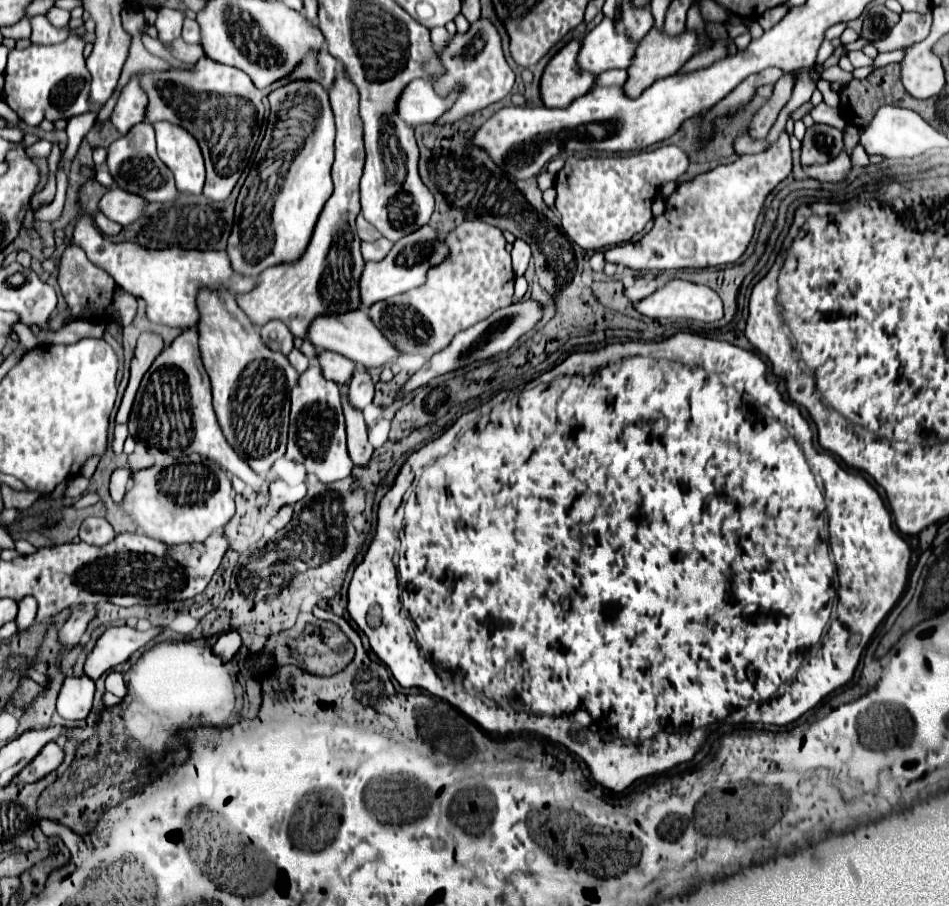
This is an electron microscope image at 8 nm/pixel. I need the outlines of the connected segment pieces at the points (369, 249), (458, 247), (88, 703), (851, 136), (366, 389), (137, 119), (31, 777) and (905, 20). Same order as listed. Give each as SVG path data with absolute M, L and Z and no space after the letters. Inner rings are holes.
M384 237L372 243L362 243L362 257L364 261L382 261L386 253L392 249L392 241L386 241Z
M478 219L464 221L446 235L450 259L428 271L426 285L408 293L378 301L368 315L376 327L396 343L402 353L432 357L442 351L456 333L484 321L496 309L514 303L514 271L506 251L504 233Z
M66 677L58 695L58 713L64 719L86 719L94 703L96 685L90 677Z
M848 123L844 127L844 145L846 145L846 153L848 155L852 155L852 151L854 151L856 145L860 145L860 139L858 137L860 137L858 135L858 127L852 125L852 123Z
M358 367L350 385L348 385L348 401L354 409L364 409L374 399L374 383L364 367Z
M134 75L124 85L110 121L124 135L124 133L128 133L128 129L132 129L134 125L138 125L146 119L146 105L148 105L148 95L146 95L144 87L140 85L140 75Z
M48 743L48 745L38 753L38 757L20 771L18 777L20 777L24 783L38 781L40 777L46 777L48 773L52 773L54 769L58 769L62 761L64 761L64 751L62 751L62 747L58 747L56 743Z
M904 11L900 15L900 23L890 31L890 35L880 39L880 43L872 41L870 45L874 45L878 49L878 53L904 49L908 45L914 45L914 43L926 39L930 33L930 27L932 27L932 15Z

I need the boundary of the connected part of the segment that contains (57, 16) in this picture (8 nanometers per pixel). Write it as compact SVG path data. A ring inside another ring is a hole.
M58 7L50 9L50 13L46 17L50 19L50 23L54 27L68 27L68 23L70 23L70 11L64 11L64 9L58 9Z

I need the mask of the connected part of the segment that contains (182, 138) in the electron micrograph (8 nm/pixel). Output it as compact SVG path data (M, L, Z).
M166 121L154 123L158 157L174 173L180 193L202 195L204 189L204 159L196 139L178 125Z

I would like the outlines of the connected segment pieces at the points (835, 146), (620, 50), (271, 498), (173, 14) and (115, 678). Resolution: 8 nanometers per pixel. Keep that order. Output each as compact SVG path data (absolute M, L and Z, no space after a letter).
M814 125L802 141L802 167L824 165L842 153L842 131L828 125Z
M604 17L600 25L584 37L578 65L596 75L608 69L628 69L636 53L636 45L638 41L632 41L626 29L616 29L616 23Z
M274 481L268 489L268 503L276 509L284 507L284 505L294 505L302 499L306 499L306 485L288 485L284 481Z
M160 9L160 15L156 19L158 39L162 45L172 45L172 41L182 37L182 25L184 25L184 13L174 9Z
M114 671L108 673L108 677L106 677L106 691L110 691L112 695L116 695L120 699L124 699L128 695L128 687L124 683L122 673L114 673Z

